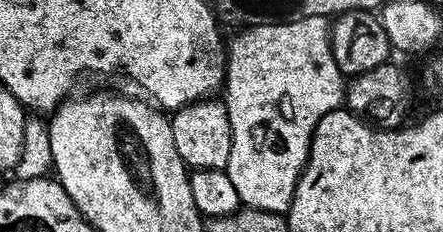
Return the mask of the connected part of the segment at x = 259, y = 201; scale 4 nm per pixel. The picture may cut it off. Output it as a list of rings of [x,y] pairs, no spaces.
[[[309,16],[304,20],[294,20],[293,23],[262,24],[241,29],[236,39],[229,41],[226,46],[226,65],[224,67],[224,85],[222,87],[222,101],[228,109],[230,116],[230,160],[228,161],[228,175],[238,191],[241,207],[261,209],[262,212],[270,212],[287,215],[290,204],[294,200],[294,192],[298,180],[302,176],[304,166],[308,162],[310,144],[314,136],[314,128],[318,128],[318,122],[322,116],[341,109],[346,102],[346,78],[340,73],[338,64],[334,60],[332,51],[332,31],[329,19],[322,16]]]

